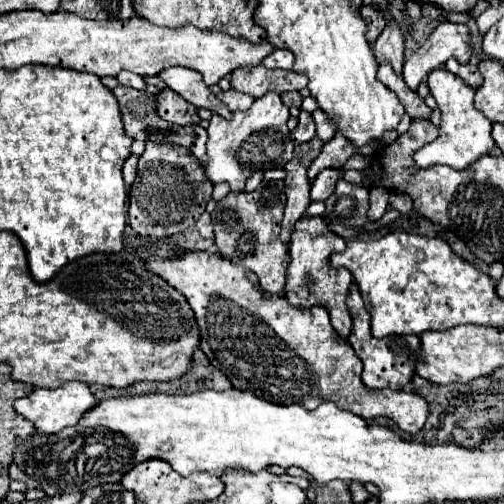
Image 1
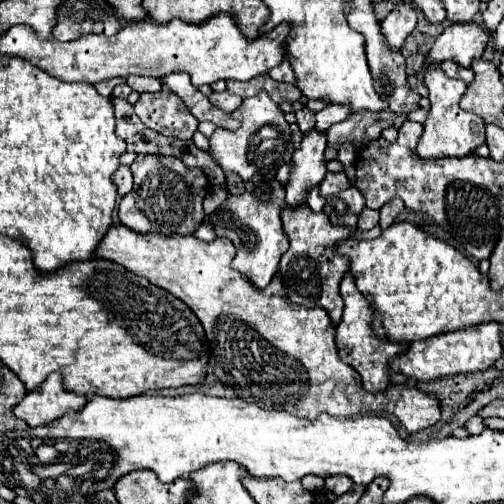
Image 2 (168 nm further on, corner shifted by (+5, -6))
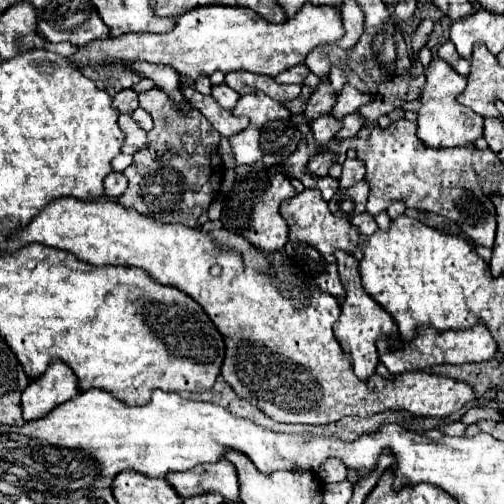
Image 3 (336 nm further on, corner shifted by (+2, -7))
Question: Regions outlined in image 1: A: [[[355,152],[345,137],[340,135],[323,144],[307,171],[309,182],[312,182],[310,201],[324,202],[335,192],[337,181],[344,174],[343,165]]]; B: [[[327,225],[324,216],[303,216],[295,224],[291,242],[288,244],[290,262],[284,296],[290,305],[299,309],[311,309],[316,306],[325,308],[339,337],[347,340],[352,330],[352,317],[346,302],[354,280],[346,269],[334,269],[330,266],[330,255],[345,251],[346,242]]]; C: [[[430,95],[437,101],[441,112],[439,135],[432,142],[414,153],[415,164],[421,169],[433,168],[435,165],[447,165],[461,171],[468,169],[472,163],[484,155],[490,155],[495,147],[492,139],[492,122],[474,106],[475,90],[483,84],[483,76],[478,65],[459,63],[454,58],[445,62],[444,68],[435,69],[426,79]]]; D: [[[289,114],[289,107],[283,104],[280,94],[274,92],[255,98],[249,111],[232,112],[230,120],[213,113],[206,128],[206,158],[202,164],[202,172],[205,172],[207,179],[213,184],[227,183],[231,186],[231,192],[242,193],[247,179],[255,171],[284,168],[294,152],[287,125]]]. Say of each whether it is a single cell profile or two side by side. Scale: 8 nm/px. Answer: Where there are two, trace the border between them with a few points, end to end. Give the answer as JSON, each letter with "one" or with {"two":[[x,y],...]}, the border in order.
{"A":{"two":[[341,171],[334,168],[325,168],[312,182]]},"B":"one","C":{"two":[[444,68],[459,76],[475,89]]},"D":"one"}

